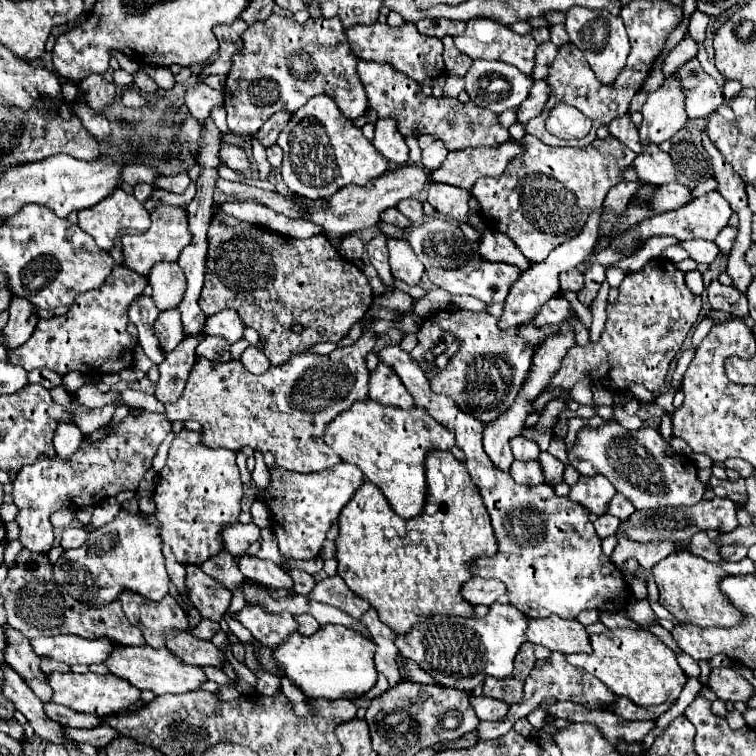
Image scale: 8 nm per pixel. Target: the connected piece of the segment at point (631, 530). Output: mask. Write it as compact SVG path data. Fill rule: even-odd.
M702 499L702 503L696 503L692 507L670 507L670 513L656 513L656 511L634 511L628 519L622 519L618 525L620 533L626 533L628 539L650 543L650 541L688 541L698 531L708 529L720 529L724 533L738 527L736 515L734 515L734 501L730 499Z

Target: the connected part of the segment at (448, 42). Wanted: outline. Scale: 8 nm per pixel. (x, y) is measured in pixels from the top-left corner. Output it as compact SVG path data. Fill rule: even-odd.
M450 35L442 37L442 43L444 43L444 53L442 55L444 55L446 73L452 75L452 77L464 77L466 71L470 69L470 65L472 65L472 59L456 49L456 45L454 45Z

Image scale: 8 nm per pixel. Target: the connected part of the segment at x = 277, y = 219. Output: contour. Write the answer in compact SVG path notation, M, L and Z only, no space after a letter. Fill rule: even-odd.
M232 199L232 201L226 201L222 205L222 211L226 215L232 215L232 217L240 219L240 221L278 231L282 235L312 237L316 233L322 233L322 231L318 231L318 227L314 227L314 223L304 223L304 219L290 219L290 217L286 217L282 213L276 213L274 209L270 209L270 207L266 207L258 201Z

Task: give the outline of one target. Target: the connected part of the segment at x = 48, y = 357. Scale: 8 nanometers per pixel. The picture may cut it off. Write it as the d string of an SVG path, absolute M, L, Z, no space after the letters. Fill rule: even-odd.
M116 265L106 281L92 291L86 291L74 299L70 311L62 317L40 319L34 335L18 347L18 351L8 351L10 363L24 367L26 371L46 367L58 375L68 371L80 371L84 375L102 375L106 371L118 373L126 367L132 367L132 349L136 341L128 335L128 307L134 297L138 297L148 279L130 271L124 265Z

